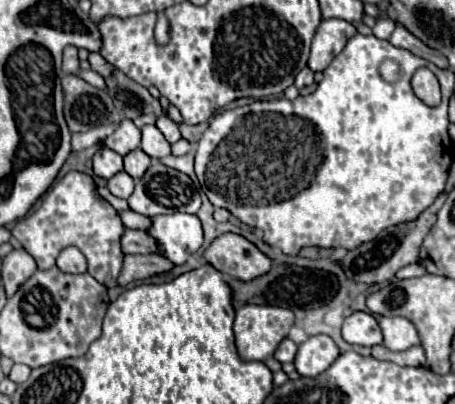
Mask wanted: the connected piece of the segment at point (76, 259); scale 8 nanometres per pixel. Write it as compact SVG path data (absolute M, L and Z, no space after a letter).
M68 246L60 252L56 266L66 274L84 274L86 272L86 258L82 256L82 252L78 248Z

